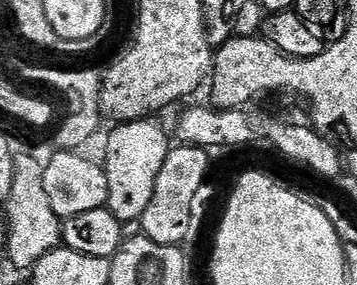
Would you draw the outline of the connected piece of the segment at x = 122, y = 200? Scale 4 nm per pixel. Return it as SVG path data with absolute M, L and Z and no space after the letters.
M141 118L115 125L106 142L106 152L102 167L108 176L108 200L105 207L124 224L139 221L148 203L152 200L152 190L156 176L160 174L164 160L172 149L167 132L154 118Z

